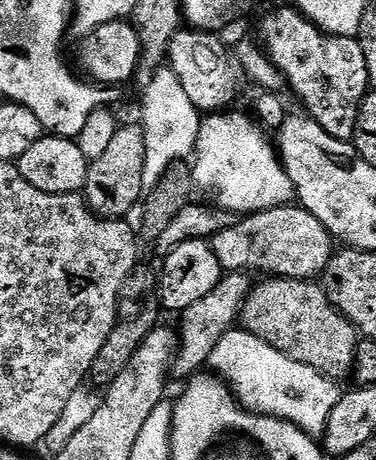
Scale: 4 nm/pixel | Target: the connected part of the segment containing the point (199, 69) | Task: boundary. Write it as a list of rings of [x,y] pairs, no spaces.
[[[179,30],[169,43],[168,63],[173,73],[183,82],[183,91],[187,98],[195,102],[198,112],[213,114],[218,110],[225,110],[237,96],[241,88],[243,69],[241,61],[236,55],[229,53],[229,48],[223,41],[217,40],[212,32],[200,30]]]

